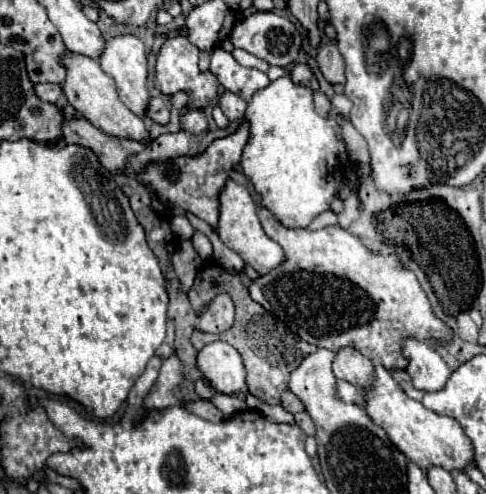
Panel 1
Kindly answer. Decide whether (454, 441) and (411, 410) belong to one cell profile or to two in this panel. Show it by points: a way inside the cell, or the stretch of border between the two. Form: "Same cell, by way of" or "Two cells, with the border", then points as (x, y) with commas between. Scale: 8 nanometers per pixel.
Same cell, by way of (415, 427)

